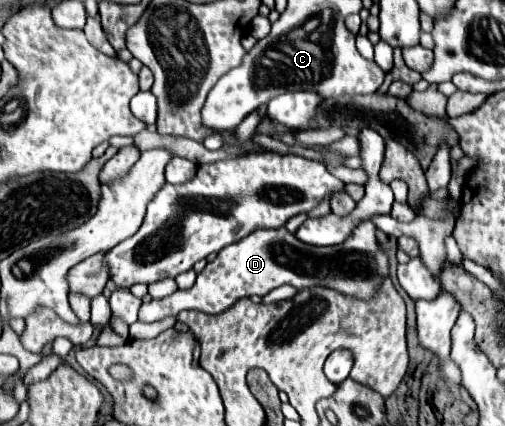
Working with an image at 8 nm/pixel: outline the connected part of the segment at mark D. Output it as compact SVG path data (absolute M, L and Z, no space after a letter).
M362 221L352 235L338 247L308 247L298 241L286 227L280 229L260 229L230 243L218 251L216 259L208 263L192 289L176 291L164 299L152 299L144 303L138 311L138 321L154 323L168 315L178 315L184 309L194 309L202 313L222 313L232 307L242 297L260 295L288 283L296 289L306 287L332 287L346 295L358 299L370 299L376 293L376 285L388 275L388 255L376 241L376 225L372 221Z

